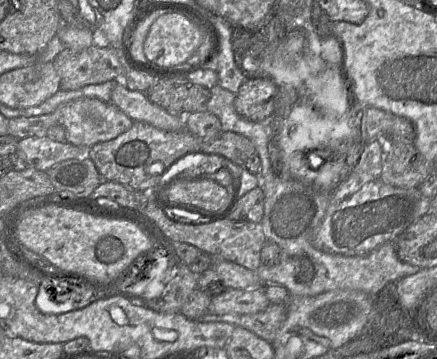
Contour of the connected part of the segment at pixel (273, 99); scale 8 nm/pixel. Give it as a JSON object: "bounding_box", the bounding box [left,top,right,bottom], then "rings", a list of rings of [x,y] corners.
{"bounding_box":[234,77,280,122],"rings":[[[250,77],[246,79],[240,86],[234,100],[234,107],[238,114],[254,122],[272,119],[276,112],[276,106],[280,111],[280,88],[270,77]]]}

